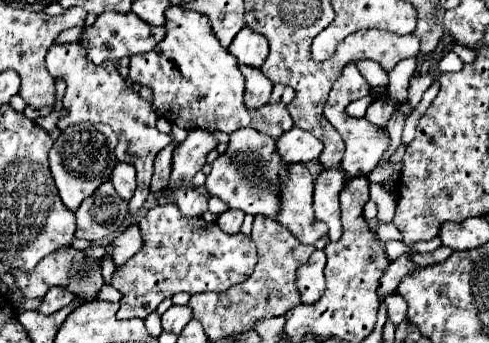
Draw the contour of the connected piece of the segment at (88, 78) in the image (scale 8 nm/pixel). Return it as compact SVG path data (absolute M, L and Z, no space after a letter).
M80 43L72 45L54 45L46 55L46 67L52 77L64 79L68 89L64 95L64 107L68 109L66 117L58 119L58 129L64 131L70 123L78 121L100 121L108 123L112 131L118 135L118 147L116 147L116 159L130 163L136 167L138 173L138 187L134 191L134 197L128 201L130 215L136 215L144 201L150 195L150 182L153 175L154 157L168 145L174 143L172 133L160 133L154 123L156 115L152 111L152 105L144 101L134 89L126 87L126 81L116 71L116 61L94 65L84 57L84 49Z

